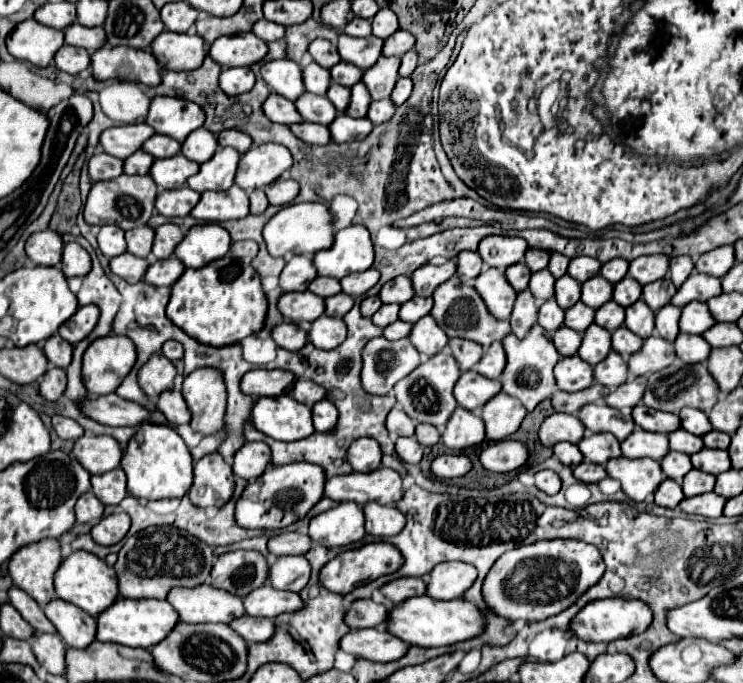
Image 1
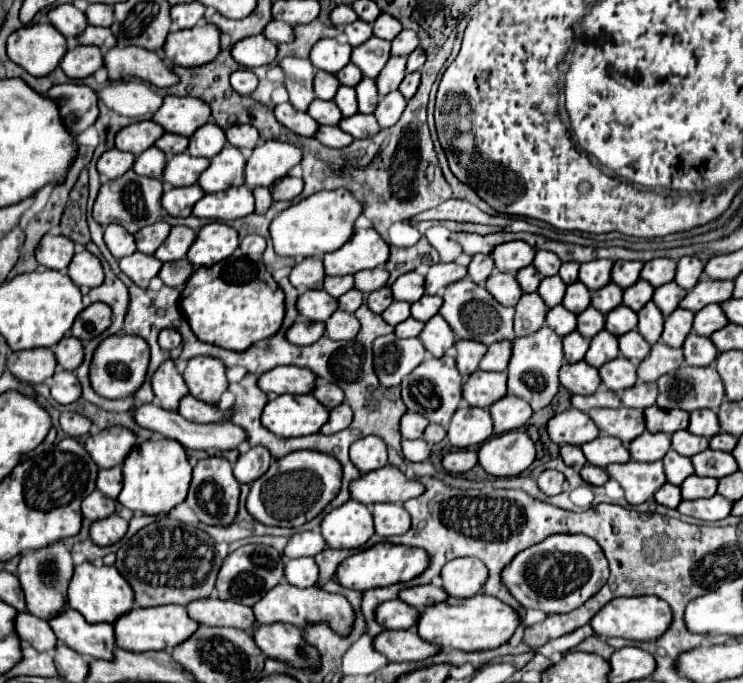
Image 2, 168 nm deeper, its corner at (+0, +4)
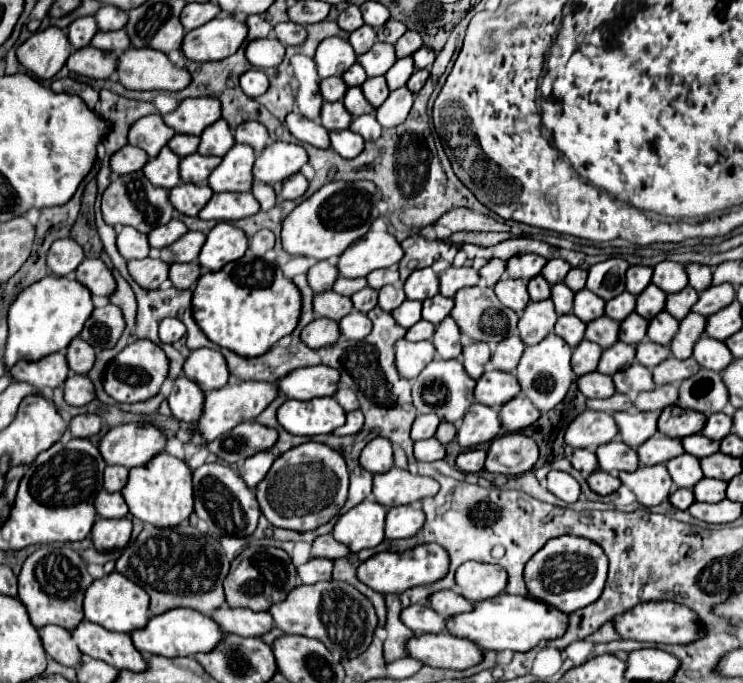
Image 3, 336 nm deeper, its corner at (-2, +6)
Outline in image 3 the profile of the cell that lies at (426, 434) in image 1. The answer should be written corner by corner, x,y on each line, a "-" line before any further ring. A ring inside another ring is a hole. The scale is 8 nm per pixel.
441,423
441,425
437,427
435,439
439,439
439,441
445,445
445,443
449,443
449,441
455,437
455,433
457,433
457,427
455,427
453,423

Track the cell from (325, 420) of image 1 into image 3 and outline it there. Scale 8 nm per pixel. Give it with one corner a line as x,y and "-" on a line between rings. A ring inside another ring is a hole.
355,409
355,411
349,411
349,413
347,413
345,425
341,425
339,429
335,429
333,435
353,435
353,433
357,433
361,427
363,427
363,413
361,413
359,409

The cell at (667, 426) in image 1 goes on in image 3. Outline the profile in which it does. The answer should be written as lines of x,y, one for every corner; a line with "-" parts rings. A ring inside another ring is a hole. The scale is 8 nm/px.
677,405
665,407
659,415
657,429
659,433
673,437
673,439
683,439
691,433
699,433
703,429
705,417
701,413
695,413
693,409
683,409

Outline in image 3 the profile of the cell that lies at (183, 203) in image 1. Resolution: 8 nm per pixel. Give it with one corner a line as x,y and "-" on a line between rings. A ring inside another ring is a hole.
179,183
169,191
169,201
173,207
183,213
195,217
203,205
211,199
213,191
207,185
193,185
193,183

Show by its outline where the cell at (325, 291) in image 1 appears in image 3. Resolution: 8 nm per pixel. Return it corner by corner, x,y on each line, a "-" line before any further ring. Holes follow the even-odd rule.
337,277
335,285
333,285
333,291
339,293
339,295
345,295
345,297
351,297
355,291
359,291
363,287
367,287
367,281
365,279
351,281
351,279
345,279
345,277

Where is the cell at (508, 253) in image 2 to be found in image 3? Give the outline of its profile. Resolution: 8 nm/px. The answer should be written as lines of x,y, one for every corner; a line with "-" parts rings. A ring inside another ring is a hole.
523,253
523,255
515,255
507,261
507,273
513,279
531,279
535,275
541,273
543,265
545,265
545,257
539,257
535,253

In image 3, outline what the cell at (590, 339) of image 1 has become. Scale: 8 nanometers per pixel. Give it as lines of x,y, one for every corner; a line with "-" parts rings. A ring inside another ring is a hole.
617,341
609,349
603,349
601,359
597,363
597,371
605,373
605,375
613,375
619,369
631,365
633,361
635,361
635,347
625,345
623,341

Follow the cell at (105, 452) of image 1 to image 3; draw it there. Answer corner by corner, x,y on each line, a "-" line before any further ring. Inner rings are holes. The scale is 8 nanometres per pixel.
125,423
109,429
99,441
99,453
107,465
123,465
127,469
145,465
155,453
165,449
161,431
147,423

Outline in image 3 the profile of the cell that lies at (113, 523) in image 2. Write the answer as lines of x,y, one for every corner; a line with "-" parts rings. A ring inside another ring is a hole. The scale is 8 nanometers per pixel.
97,519
91,531
93,547
97,551
113,551
127,545
131,537
131,521
129,519

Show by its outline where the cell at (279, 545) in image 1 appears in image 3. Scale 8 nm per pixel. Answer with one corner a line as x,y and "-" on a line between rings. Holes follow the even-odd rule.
321,535
311,545
311,557
327,557
327,559
339,559
345,557
349,549
341,543
337,543
331,535

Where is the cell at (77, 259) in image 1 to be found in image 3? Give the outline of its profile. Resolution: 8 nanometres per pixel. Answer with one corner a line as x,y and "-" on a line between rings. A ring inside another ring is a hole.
85,257
83,263
75,271
75,277
79,283
83,283
95,295
107,297
115,291
115,279
99,257
95,257
95,259

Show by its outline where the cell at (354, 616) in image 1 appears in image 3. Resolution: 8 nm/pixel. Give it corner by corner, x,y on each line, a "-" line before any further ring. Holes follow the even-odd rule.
409,605
401,611
401,621
407,625
413,633
439,633
445,631
445,619
439,617
431,607
427,605

